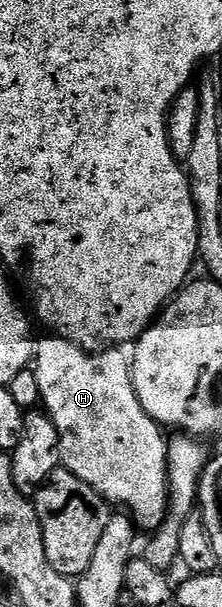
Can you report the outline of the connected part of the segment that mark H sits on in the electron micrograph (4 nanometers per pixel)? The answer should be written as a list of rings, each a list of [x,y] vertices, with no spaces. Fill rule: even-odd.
[[[46,337],[50,338],[37,339],[32,366],[36,384],[40,384],[41,409],[56,424],[56,432],[60,436],[61,465],[84,480],[84,484],[91,486],[100,497],[125,511],[139,531],[157,530],[166,518],[170,484],[166,471],[168,438],[162,435],[165,434],[163,427],[144,412],[144,404],[140,404],[136,396],[131,355],[127,351],[125,354],[122,348],[91,352],[69,338]]]

